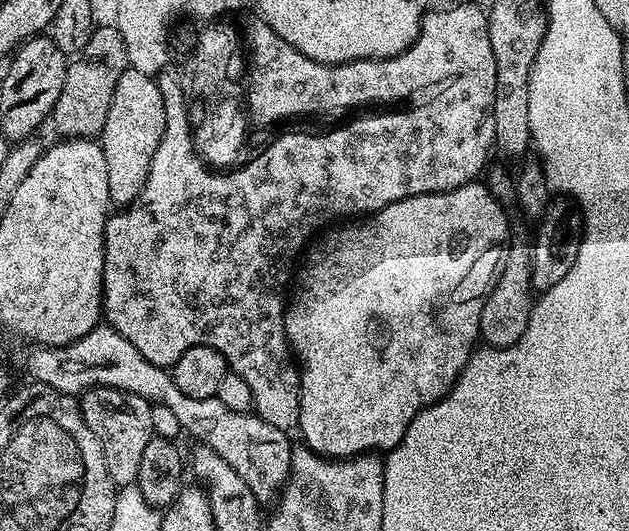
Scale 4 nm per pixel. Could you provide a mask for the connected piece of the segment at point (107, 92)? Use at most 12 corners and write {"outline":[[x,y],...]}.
{"outline":[[96,26],[69,61],[51,114],[61,139],[97,139],[119,75],[123,35]]}

